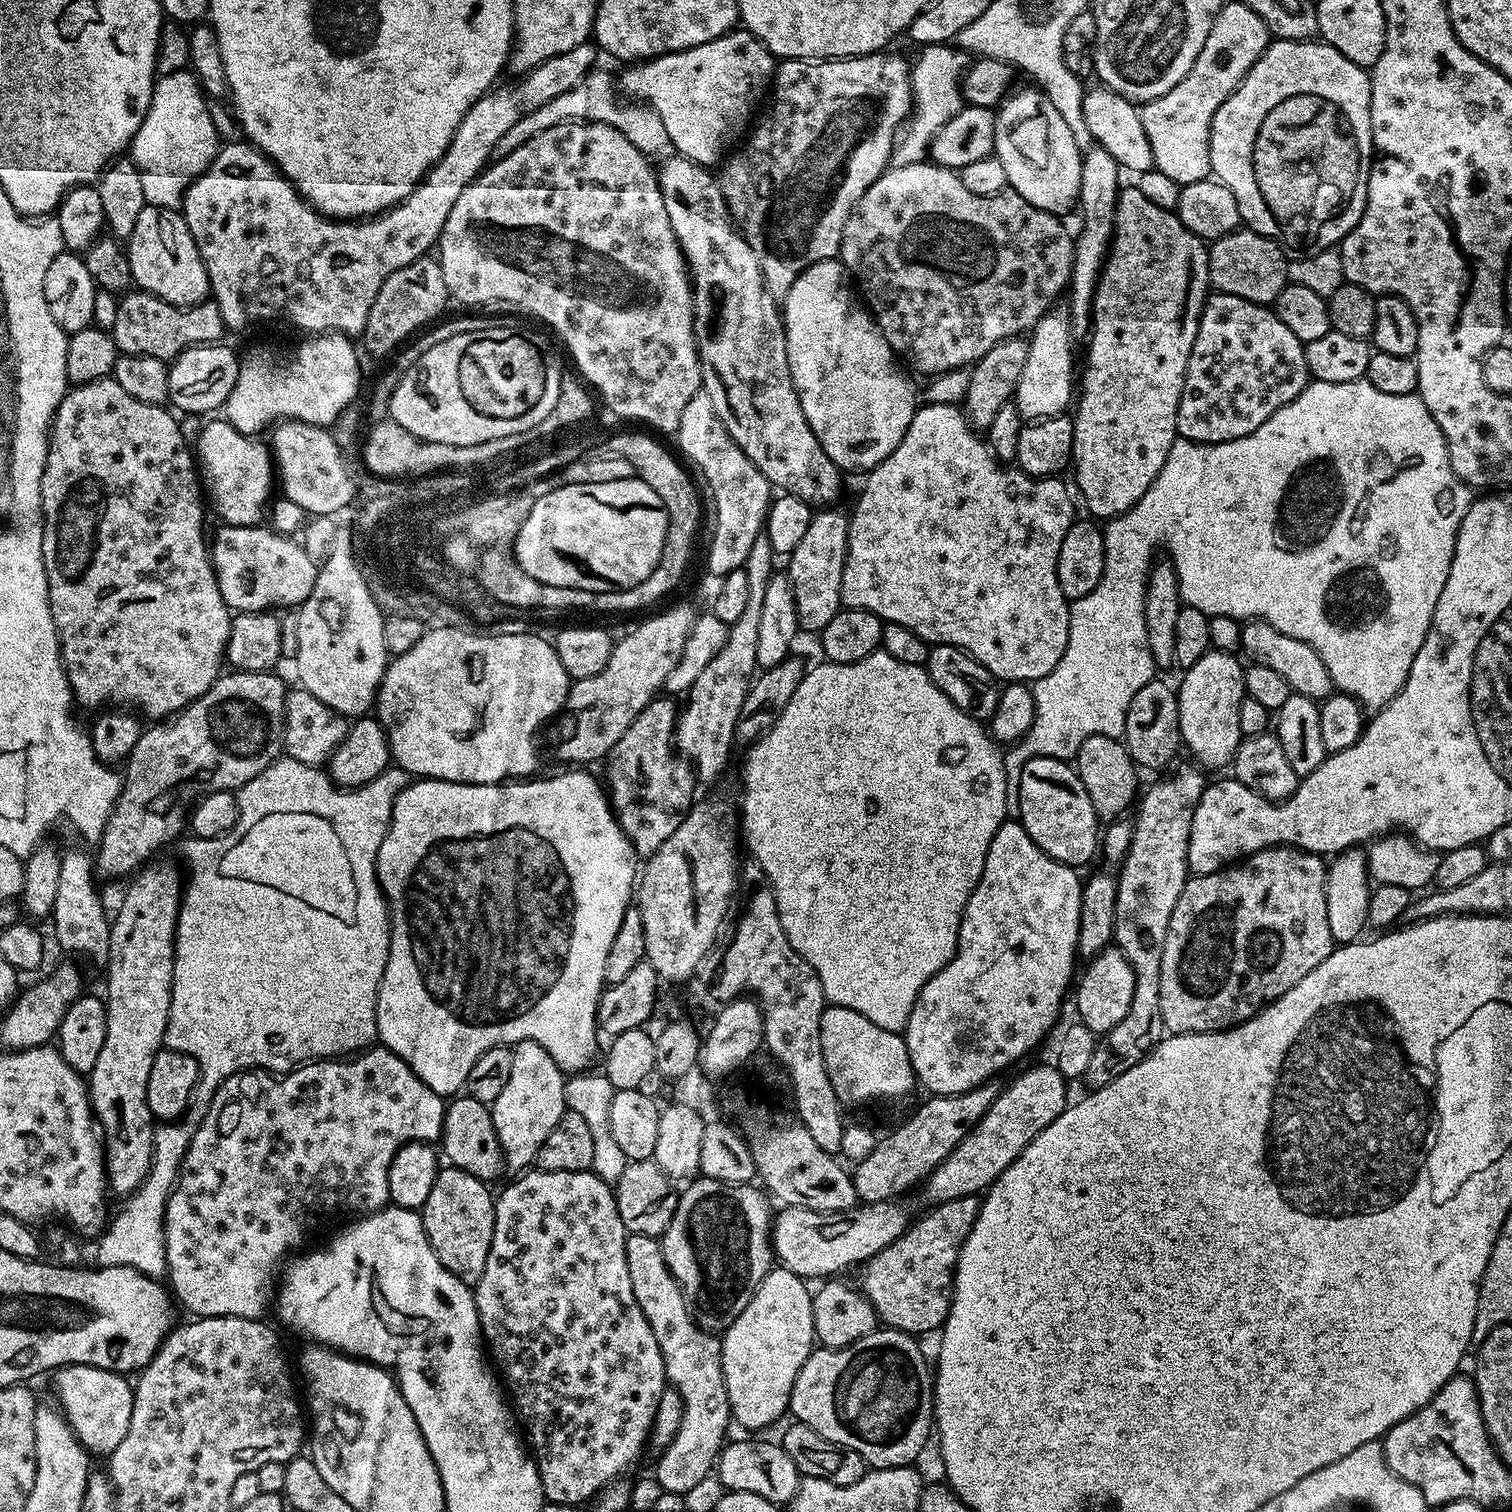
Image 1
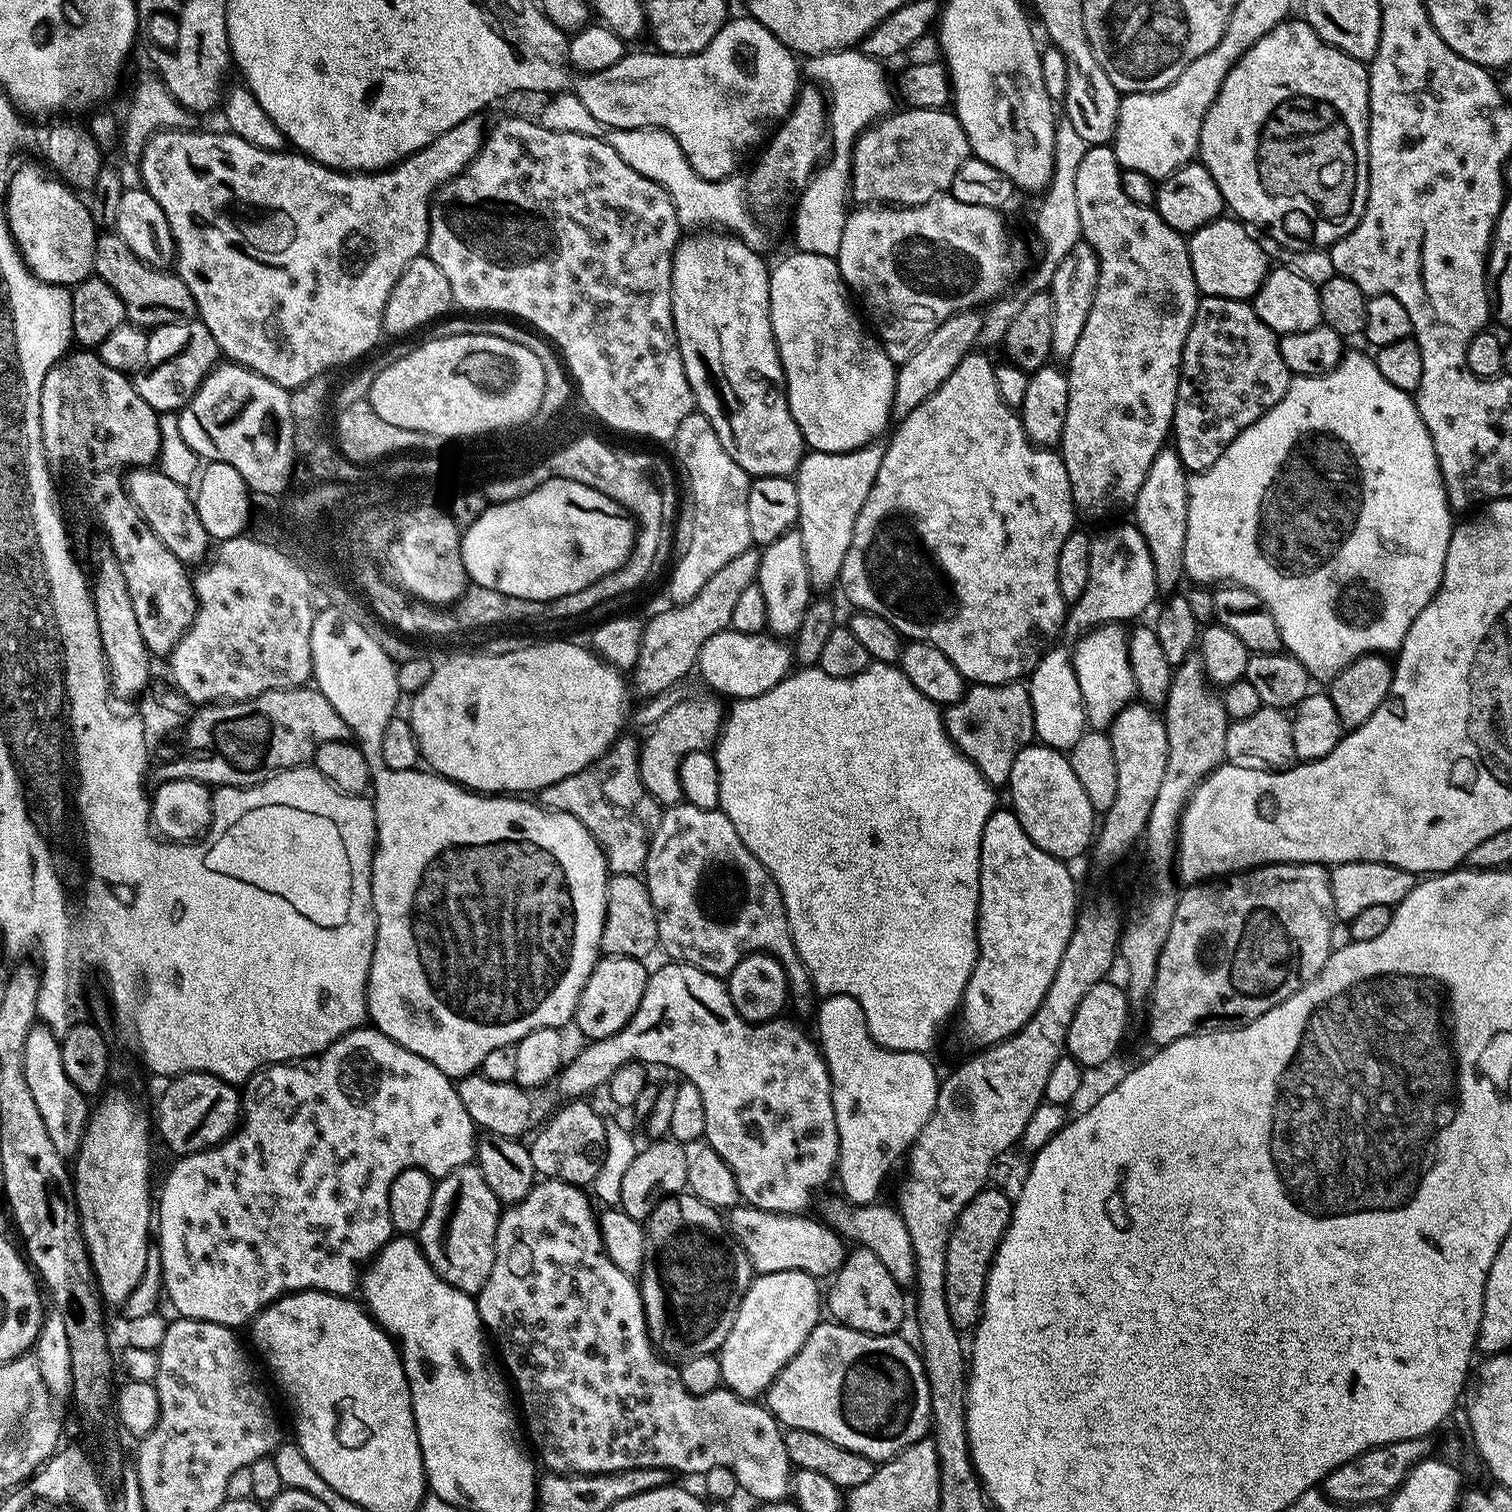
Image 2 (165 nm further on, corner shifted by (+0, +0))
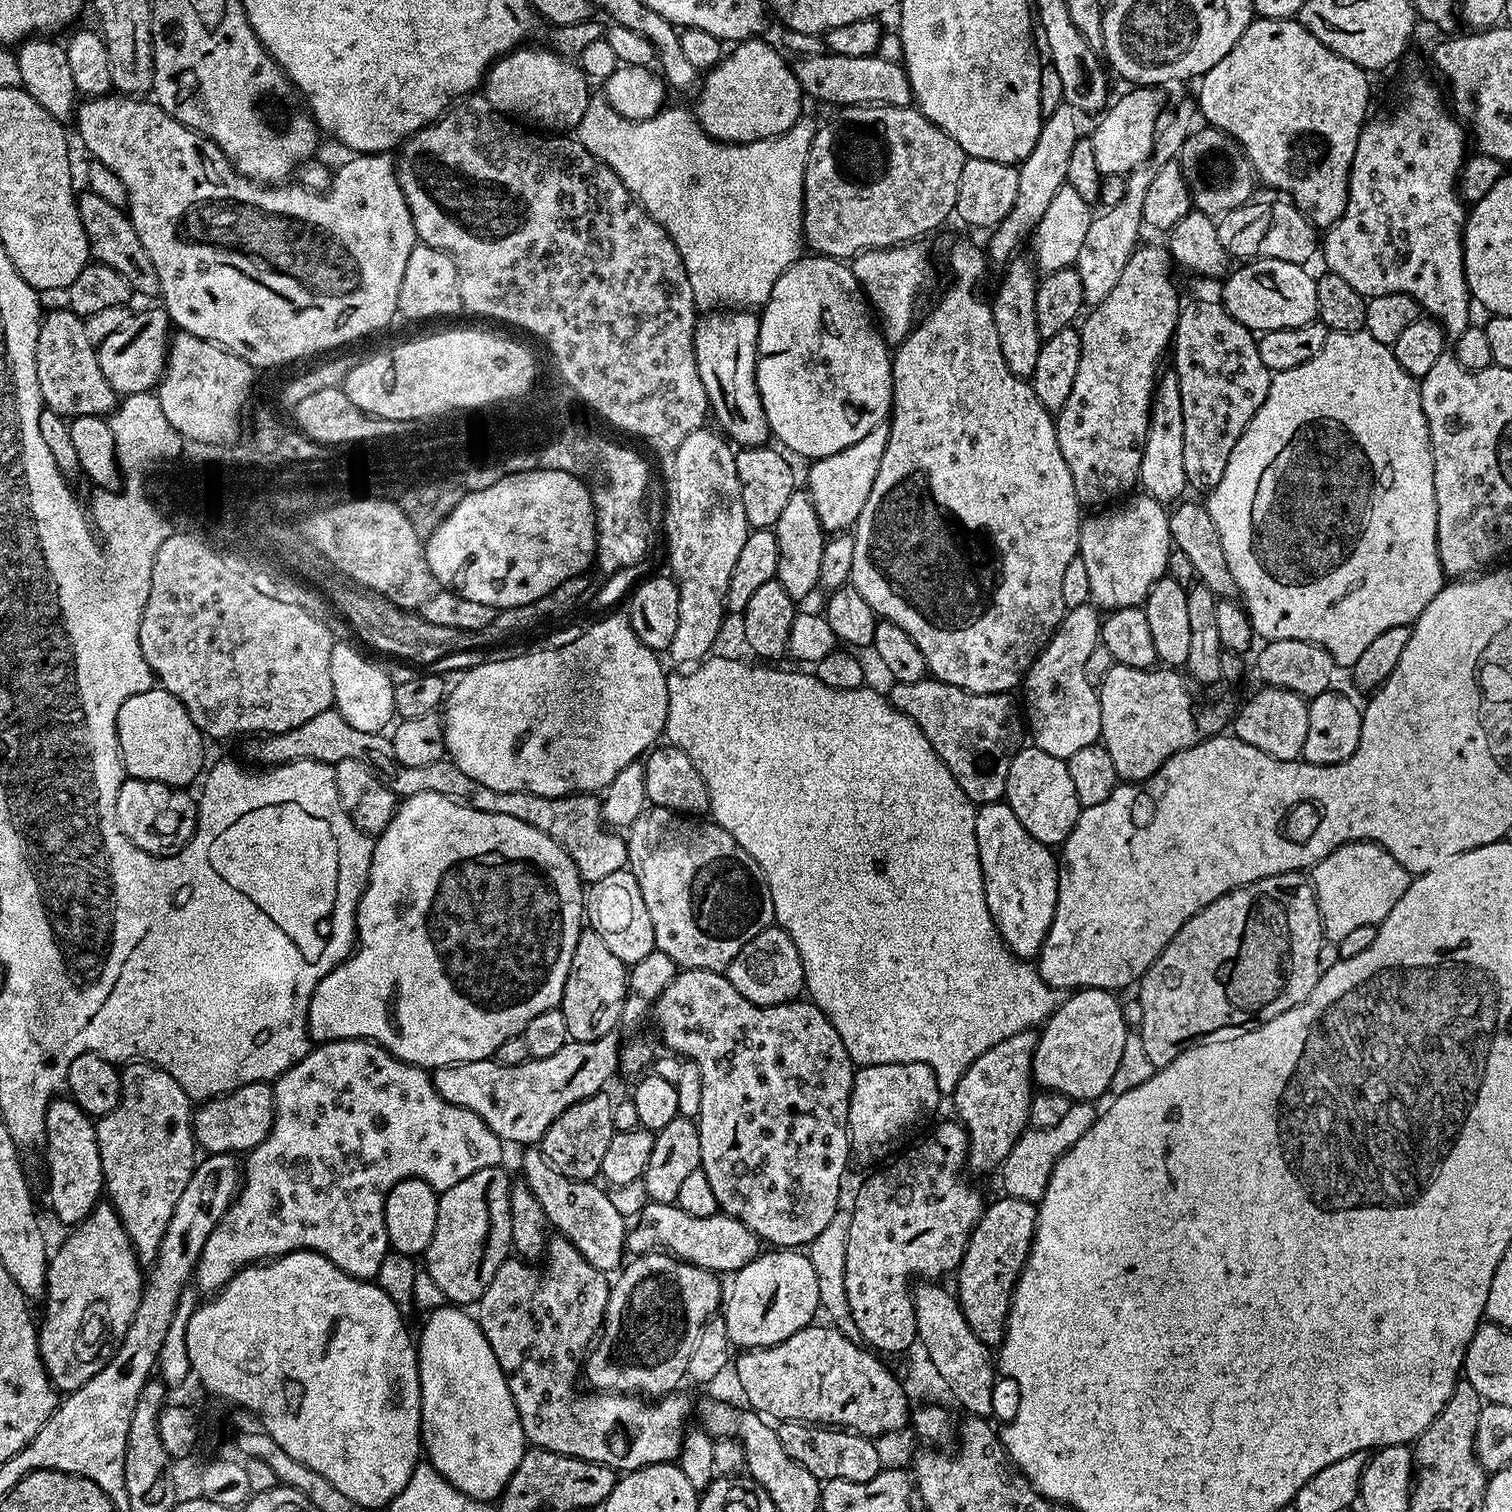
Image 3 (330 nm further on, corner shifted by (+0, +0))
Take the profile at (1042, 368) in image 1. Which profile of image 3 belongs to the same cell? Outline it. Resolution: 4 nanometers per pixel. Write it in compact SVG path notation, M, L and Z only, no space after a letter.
M1184 104L1173 114L1172 120L1165 119L1159 125L1152 155L1126 177L1126 192L1122 194L1122 202L1118 202L1118 206L1113 208L1104 208L1101 216L1093 215L1074 265L1078 278L1082 280L1085 305L1100 304L1102 298L1107 298L1110 290L1114 290L1122 270L1126 270L1126 262L1130 262L1133 252L1138 247L1136 239L1140 236L1140 228L1142 229L1142 201L1146 199L1146 189L1149 188L1154 174L1158 174L1158 170L1162 170L1166 162L1177 159L1180 148L1193 127L1192 112L1194 116L1193 105L1191 108L1190 105Z

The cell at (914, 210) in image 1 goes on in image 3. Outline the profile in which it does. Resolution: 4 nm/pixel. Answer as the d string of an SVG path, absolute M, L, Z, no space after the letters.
M905 242L895 244L893 248L869 248L850 264L854 278L860 283L878 321L880 335L889 346L899 346L912 331L918 316L916 303L920 300L920 291L932 276L932 260L922 245L920 242Z

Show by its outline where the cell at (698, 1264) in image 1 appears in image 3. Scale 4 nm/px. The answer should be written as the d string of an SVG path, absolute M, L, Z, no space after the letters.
M645 1252L629 1259L627 1263L619 1269L618 1275L611 1281L608 1290L608 1301L606 1302L606 1314L604 1315L604 1326L599 1336L596 1337L586 1359L582 1364L583 1379L588 1379L588 1388L598 1392L623 1392L625 1394L635 1394L641 1398L659 1398L675 1392L681 1387L680 1379L683 1381L688 1374L690 1366L690 1353L694 1351L694 1342L698 1342L698 1334L702 1334L702 1326L712 1316L717 1315L722 1304L722 1294L720 1298L721 1277L709 1268L694 1266L685 1260L679 1260L677 1256L669 1256L666 1252Z

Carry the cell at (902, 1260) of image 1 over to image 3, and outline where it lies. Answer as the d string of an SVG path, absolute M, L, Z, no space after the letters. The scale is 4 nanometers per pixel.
M1005 1194L1000 1198L985 1207L954 1276L954 1292L970 1330L974 1330L978 1342L993 1350L999 1349L1000 1343L1004 1341L1012 1292L1016 1288L1020 1271L1028 1261L1028 1251L1032 1249L1038 1211L1037 1205L1030 1201Z

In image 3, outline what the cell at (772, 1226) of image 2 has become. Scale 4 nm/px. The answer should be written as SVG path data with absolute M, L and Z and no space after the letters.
M649 1202L641 1210L635 1223L629 1227L626 1248L632 1254L666 1252L669 1256L677 1256L679 1260L709 1268L717 1274L735 1274L742 1266L748 1265L754 1257L760 1255L762 1241L741 1220L732 1216L717 1214L710 1218L694 1218L694 1214L686 1214L686 1210L682 1210L675 1203Z

